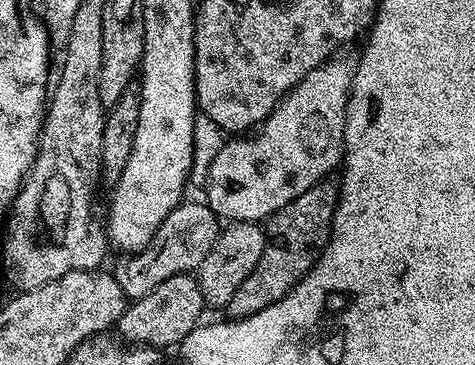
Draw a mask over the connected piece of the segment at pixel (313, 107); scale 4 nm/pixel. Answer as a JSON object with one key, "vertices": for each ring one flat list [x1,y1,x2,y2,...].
{"vertices":[[327,61,321,67,315,67,309,71,291,91,287,91,285,95,279,99,270,115,262,120,257,128,258,136,251,143,230,143,223,142,222,148,216,153,215,159,211,163,208,186,205,188,205,198,211,207,214,208,215,214,226,221,266,221,271,215,274,215,283,207,288,205,288,201,292,201,296,197,300,197,300,193,304,193,308,189,319,186,323,182,322,178,329,173,330,170,337,168,342,162,344,148,342,145,342,134,346,128,346,103,350,99,350,85,352,82,351,64,334,63,335,61]]}

